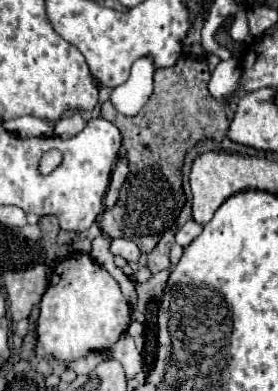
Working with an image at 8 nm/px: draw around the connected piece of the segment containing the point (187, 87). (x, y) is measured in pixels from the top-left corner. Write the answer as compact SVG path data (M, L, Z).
M179 58L175 68L157 68L153 80L155 90L137 116L127 118L119 114L111 102L101 106L101 116L121 130L131 172L123 184L117 204L101 214L99 226L111 238L133 240L143 254L149 254L157 246L163 232L175 224L185 204L181 164L187 148L203 138L221 142L229 130L223 104L213 100L207 92L209 70L205 60Z

